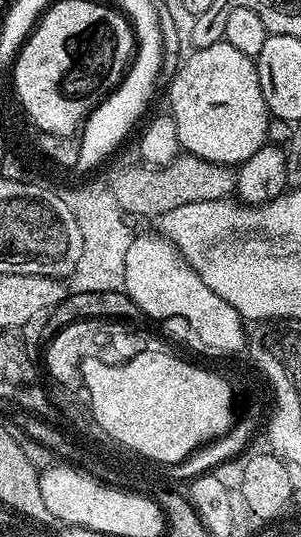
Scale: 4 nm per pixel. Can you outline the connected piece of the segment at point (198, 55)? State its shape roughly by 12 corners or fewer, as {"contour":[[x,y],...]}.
{"contour":[[222,41],[180,62],[186,154],[244,163],[268,142],[255,59]]}

